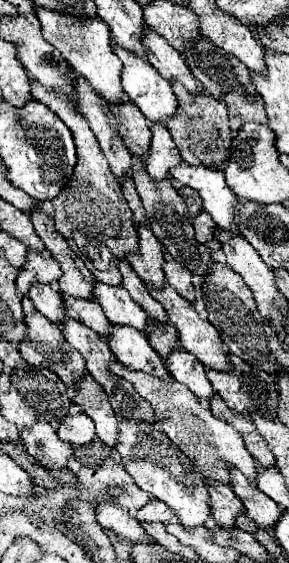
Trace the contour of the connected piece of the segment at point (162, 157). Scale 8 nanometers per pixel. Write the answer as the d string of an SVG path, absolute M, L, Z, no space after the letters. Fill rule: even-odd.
M150 123L150 127L152 127L152 145L150 145L146 171L152 179L158 179L158 181L170 179L172 181L170 169L182 163L180 151L176 149L176 145L164 125Z

